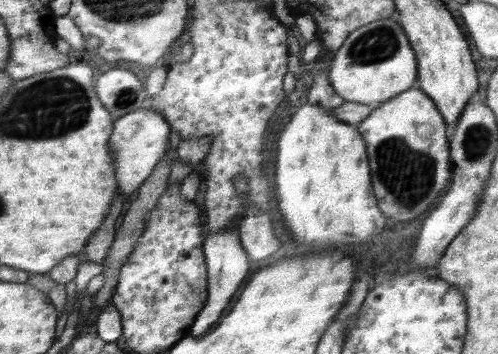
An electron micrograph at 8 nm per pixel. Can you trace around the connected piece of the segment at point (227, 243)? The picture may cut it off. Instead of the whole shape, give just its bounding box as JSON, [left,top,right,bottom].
[190,225,250,336]

